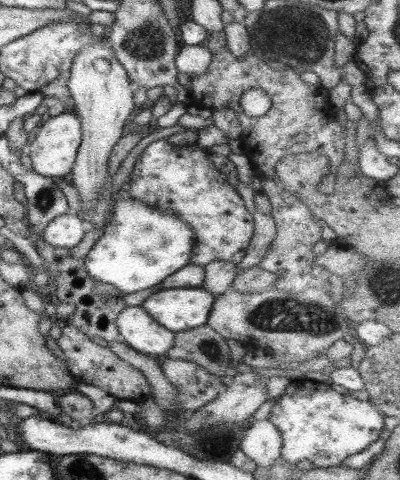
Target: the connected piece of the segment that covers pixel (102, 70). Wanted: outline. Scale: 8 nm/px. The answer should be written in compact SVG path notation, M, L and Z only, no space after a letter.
M103 40L79 49L72 58L67 75L72 112L81 123L81 144L67 181L77 190L79 211L90 211L98 203L98 191L108 177L106 162L112 146L119 141L124 120L133 108L133 93L127 73Z

